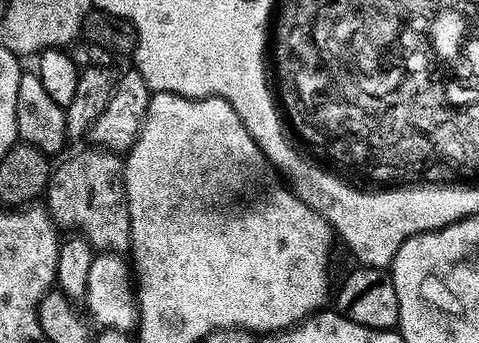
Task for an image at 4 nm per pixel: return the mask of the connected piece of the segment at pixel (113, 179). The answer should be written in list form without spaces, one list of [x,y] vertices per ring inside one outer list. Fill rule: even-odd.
[[[88,146],[85,152],[62,161],[60,165],[57,163],[48,180],[46,207],[57,229],[84,236],[93,249],[117,254],[129,251],[132,223],[124,189],[124,160],[117,153]]]

